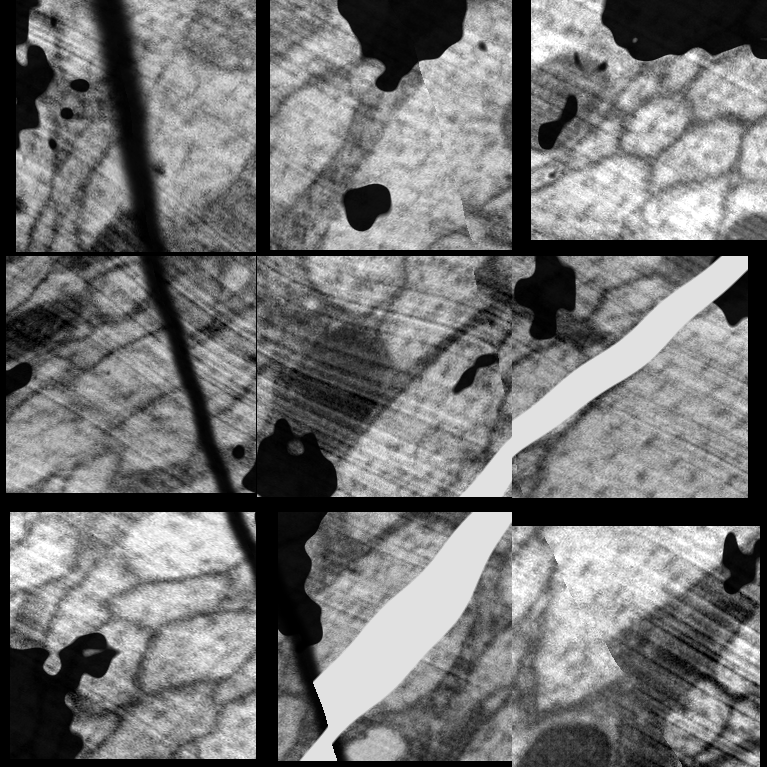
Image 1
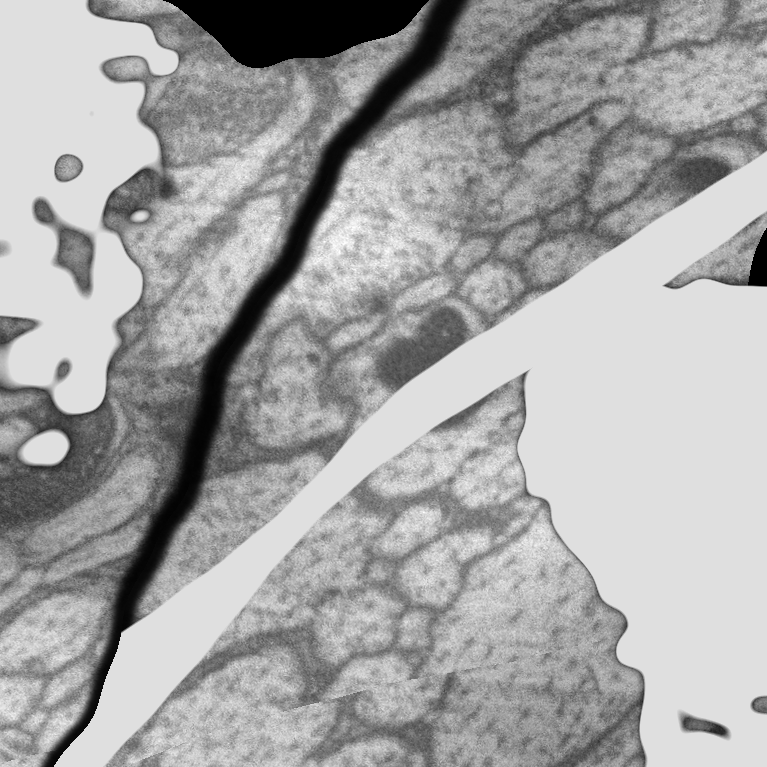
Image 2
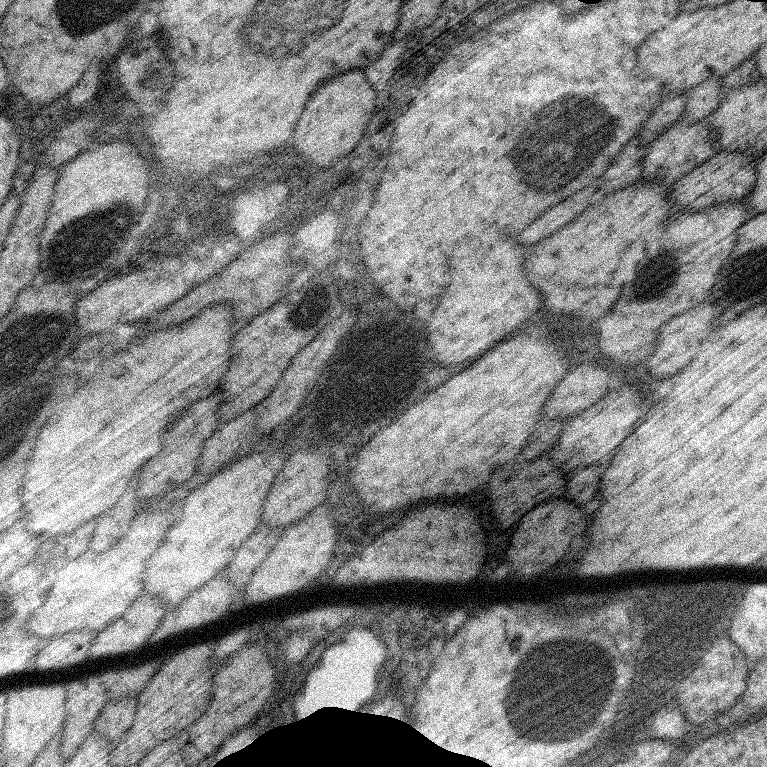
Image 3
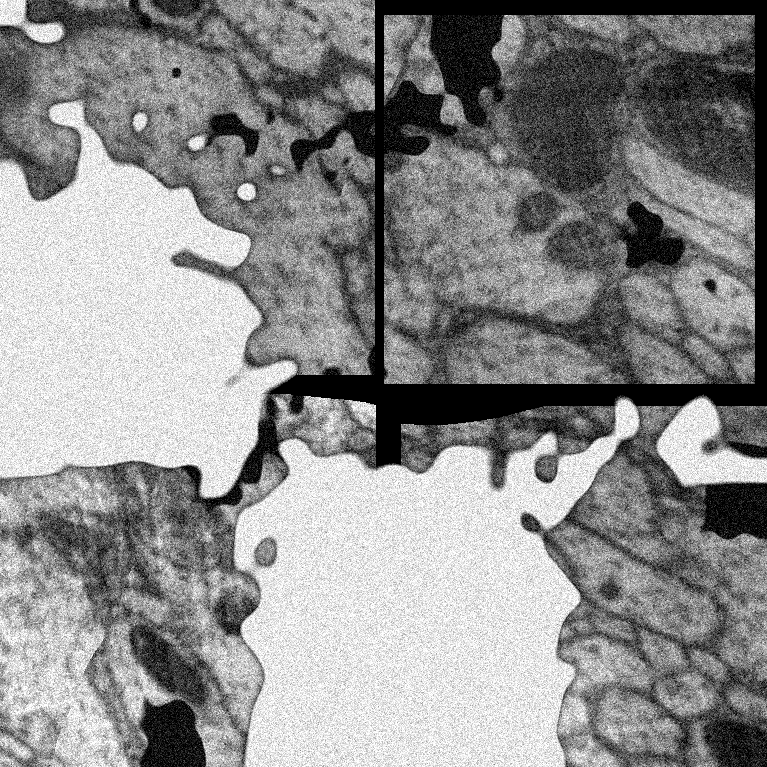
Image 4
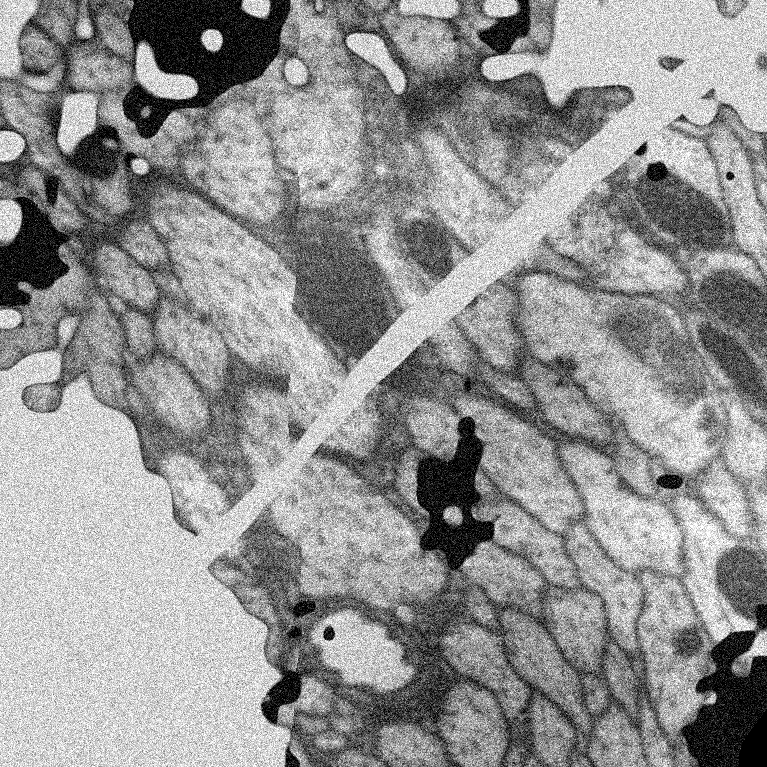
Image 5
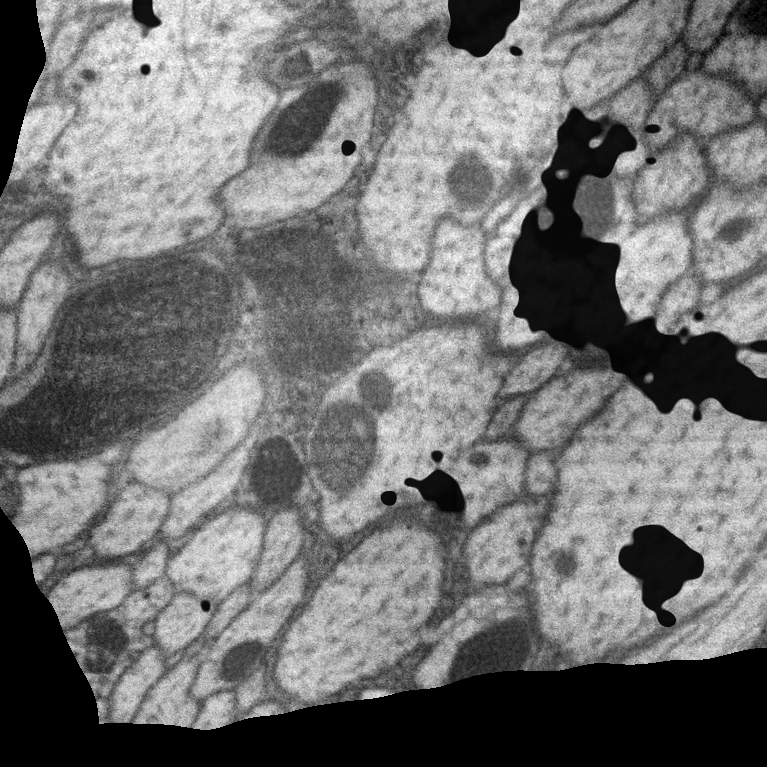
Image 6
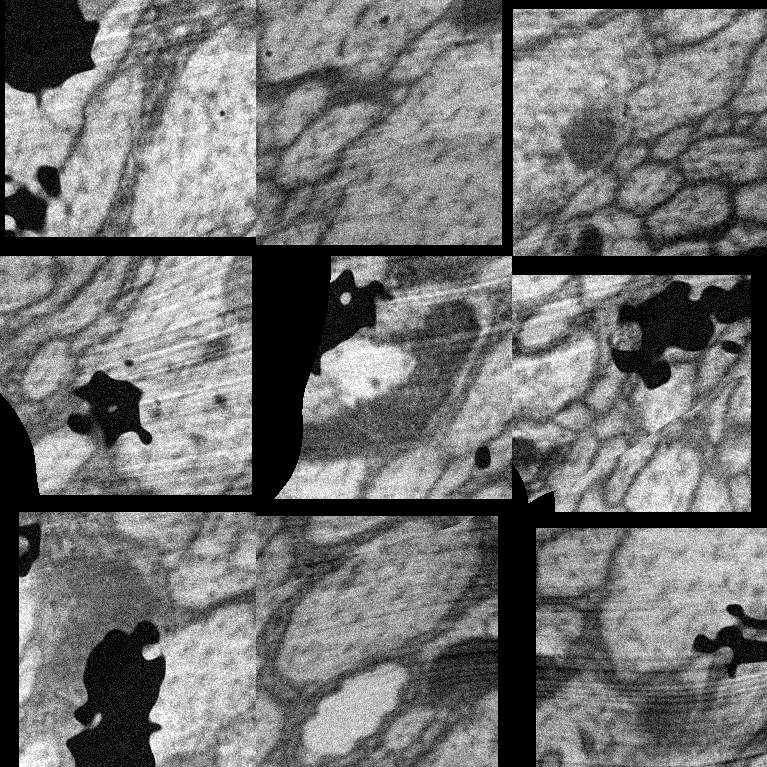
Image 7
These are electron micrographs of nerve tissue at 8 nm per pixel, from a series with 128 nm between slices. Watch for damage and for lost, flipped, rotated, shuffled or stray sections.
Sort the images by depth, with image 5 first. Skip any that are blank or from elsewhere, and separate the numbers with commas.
5, 3, 1, 7, 2, 4, 6

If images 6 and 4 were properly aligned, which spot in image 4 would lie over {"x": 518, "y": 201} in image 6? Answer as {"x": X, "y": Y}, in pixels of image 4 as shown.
{"x": 7, "y": 749}

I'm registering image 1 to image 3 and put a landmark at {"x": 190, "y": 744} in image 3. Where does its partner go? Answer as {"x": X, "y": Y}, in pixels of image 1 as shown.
{"x": 206, "y": 753}

